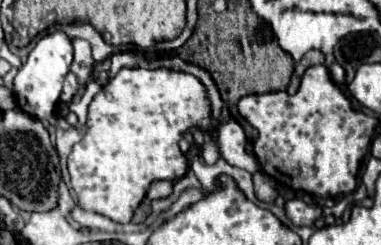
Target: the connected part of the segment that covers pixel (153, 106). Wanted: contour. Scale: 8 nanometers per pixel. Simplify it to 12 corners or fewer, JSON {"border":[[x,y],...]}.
{"border":[[124,68],[92,100],[68,156],[80,208],[130,222],[178,140],[216,126],[220,156],[258,160],[210,118],[192,74]]}

